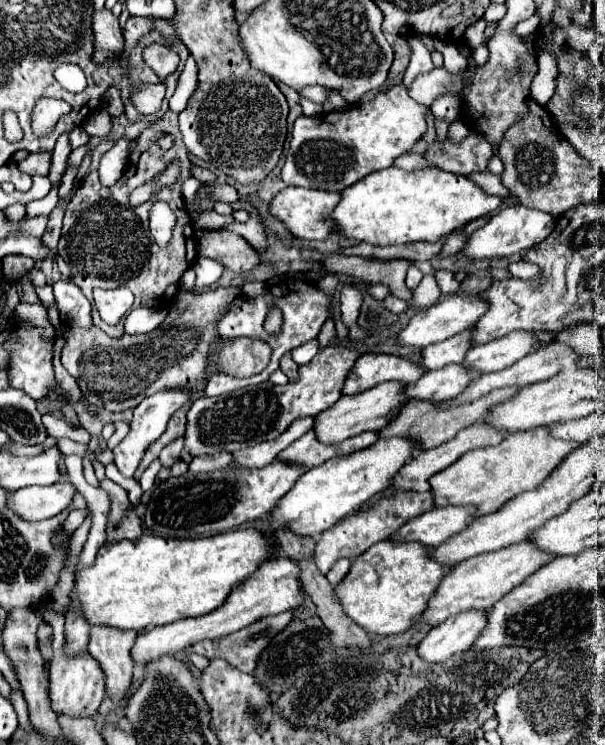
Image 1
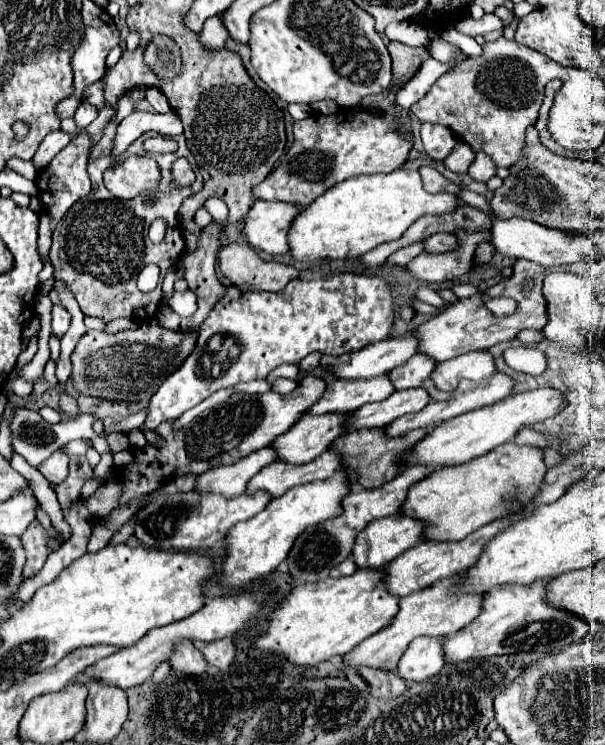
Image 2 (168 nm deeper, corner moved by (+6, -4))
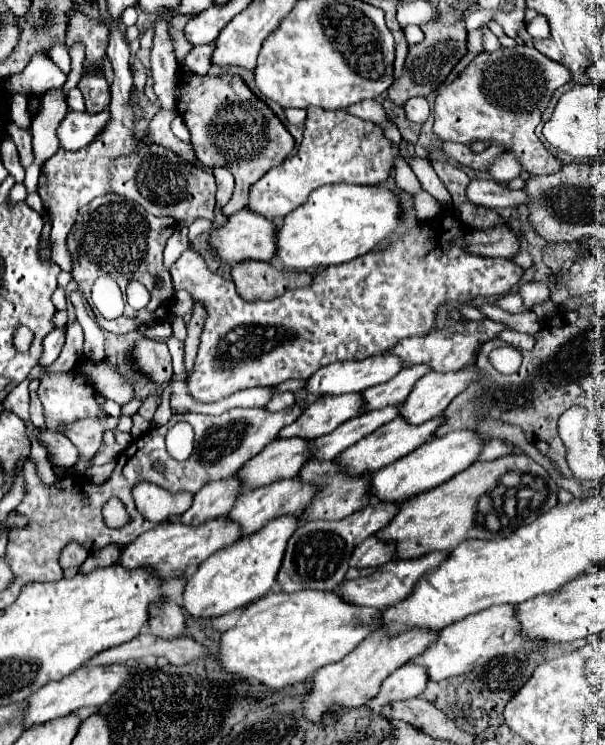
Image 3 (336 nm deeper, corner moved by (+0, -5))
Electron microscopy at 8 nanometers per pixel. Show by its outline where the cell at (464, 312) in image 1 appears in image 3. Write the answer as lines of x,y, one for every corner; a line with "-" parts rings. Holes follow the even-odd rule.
383,353
367,357
359,363
333,363
307,379
305,391
315,397
335,397
345,393
361,393
367,387
385,383
403,369
399,359

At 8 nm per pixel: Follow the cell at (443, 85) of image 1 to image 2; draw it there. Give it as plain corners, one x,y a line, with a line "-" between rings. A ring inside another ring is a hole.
499,38
495,42
485,42
479,58
465,58
443,74
431,90
411,106
411,112
421,122
447,126
473,150
483,150
497,166
509,168
521,158
525,128
535,124
543,102
543,88
553,78
563,80
565,68
527,46

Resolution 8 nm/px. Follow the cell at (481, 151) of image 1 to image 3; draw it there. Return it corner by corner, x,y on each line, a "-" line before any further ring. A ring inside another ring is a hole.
507,153
507,155
499,157
499,159
495,159
495,163
493,163
491,171
489,171
489,177
495,179
497,183
509,183
511,179
519,177
521,173
523,173
523,167
521,167
517,155

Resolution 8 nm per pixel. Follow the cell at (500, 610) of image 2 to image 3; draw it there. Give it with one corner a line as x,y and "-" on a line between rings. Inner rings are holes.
499,605
499,607
489,607
487,611
469,615
463,621
453,623
451,627
445,627
439,633
437,641
433,641
421,655
409,659
407,663
425,667
429,681
443,681
453,675
469,673
477,665
483,665
497,655
535,651
539,647
541,645
531,647
531,643
523,643
523,639
519,639
519,623
515,623
515,609
507,607
507,605

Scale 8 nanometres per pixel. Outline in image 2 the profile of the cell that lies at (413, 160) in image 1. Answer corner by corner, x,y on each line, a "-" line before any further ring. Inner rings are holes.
421,166
419,168
419,174
421,174
421,178
423,178
423,182
425,182
425,190
429,192
429,194
437,194
437,192
453,192
453,194
457,194
459,192
459,188
453,184
453,182
449,182
439,170
435,170
433,166

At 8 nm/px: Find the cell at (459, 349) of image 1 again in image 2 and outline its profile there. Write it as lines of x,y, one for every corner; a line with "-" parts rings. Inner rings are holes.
417,352
405,364
397,366
397,370
391,370
389,378
397,390
421,386
421,382
433,374
435,366
437,362
433,358
427,358
427,354

